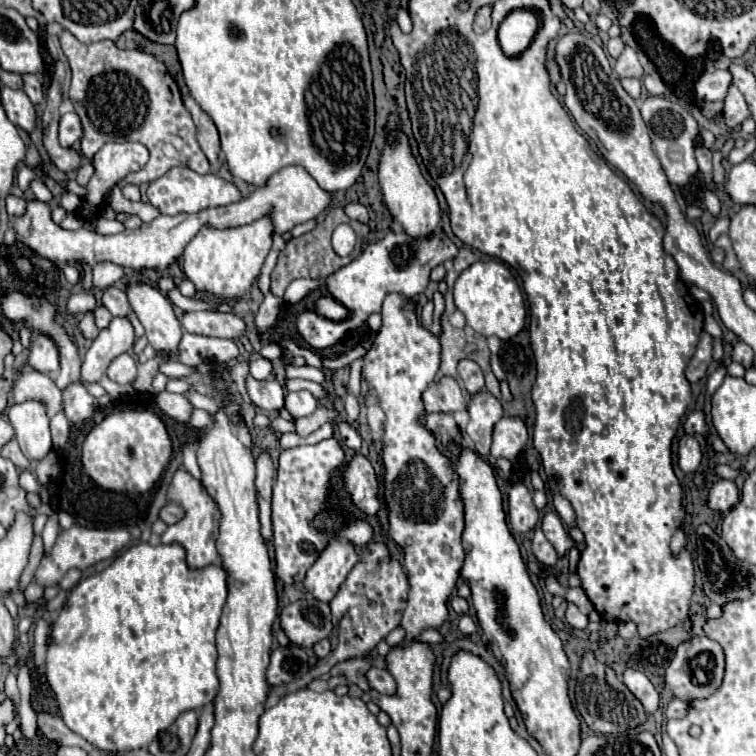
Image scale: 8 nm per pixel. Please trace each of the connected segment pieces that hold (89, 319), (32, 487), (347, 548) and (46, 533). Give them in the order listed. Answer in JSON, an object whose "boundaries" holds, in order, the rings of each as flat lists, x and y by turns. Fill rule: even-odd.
{"boundaries":[[[88,311,88,313,82,315,80,331,82,331,84,337,88,337,88,339,94,339,94,337,98,335,98,327,96,327,96,323,94,323,94,313,92,313,92,311]],[[24,469,20,473,20,485,22,485,24,491,40,491,42,489,40,483,38,483,38,479,36,479,36,475,32,471,28,471,28,469]],[[340,539,330,541,316,559,316,563,306,573,304,579,306,591,310,591,318,601,328,603,356,563,358,555,352,543]],[[58,513,50,515,44,531,42,531,42,537,44,537,44,545,46,545,46,551,54,545,56,537,58,537]]]}

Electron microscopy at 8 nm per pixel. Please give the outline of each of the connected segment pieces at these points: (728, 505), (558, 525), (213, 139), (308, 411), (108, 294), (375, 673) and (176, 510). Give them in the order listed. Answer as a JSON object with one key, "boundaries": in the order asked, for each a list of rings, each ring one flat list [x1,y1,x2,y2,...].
{"boundaries":[[[718,479,710,491,708,491,708,499,706,505,714,511,730,511,734,505,738,503,738,487,734,485,734,481,728,479]],[[546,513,546,515,542,517,542,531,544,531,546,539,554,545,558,557,568,555,568,551,576,547,576,541,568,535,568,531,566,531,564,525,562,525,562,521,560,521,558,515,554,515,554,513]],[[184,95,184,107,190,111,194,125,198,129,198,143,204,151,204,155,208,157,210,163,218,161,218,153,220,153,220,139,218,139,218,129,212,123,212,119,202,111,202,107,192,99,192,95]],[[296,391,296,393,286,393,286,409,294,419,308,417,318,409,318,399,314,405,314,395,310,391]],[[110,287,104,291,102,295,102,305,114,315,114,317,126,317,128,311,130,311,130,303,128,303,128,297,122,289,118,287]],[[370,667,366,671,366,679,370,683,370,687,374,687,378,693,384,695,392,695,396,691,396,681,392,679,392,675,386,669,378,669,378,667]],[[176,503,166,505,166,507,162,509,162,513,160,513,160,519,162,519,164,523,168,523,168,525,180,521,182,517,184,517,184,509,182,509,180,505,176,505]]]}

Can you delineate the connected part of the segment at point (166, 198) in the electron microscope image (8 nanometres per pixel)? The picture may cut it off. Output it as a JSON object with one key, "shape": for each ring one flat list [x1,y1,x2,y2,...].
{"shape":[[172,167,168,173,164,173,162,177,158,177,156,181,150,183,146,195,148,195,148,203,154,205,162,215,198,213,198,211,208,209,208,207,230,205,230,203,242,199,242,193,234,183,224,181,222,177,218,177,214,173,200,175,188,167]]}

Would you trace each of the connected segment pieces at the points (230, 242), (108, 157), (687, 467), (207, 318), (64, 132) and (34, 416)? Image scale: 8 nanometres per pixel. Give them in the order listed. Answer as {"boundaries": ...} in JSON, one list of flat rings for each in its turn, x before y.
{"boundaries":[[[262,217,256,223,234,227,234,229,212,229,204,227,184,249,182,269,186,277,196,285,198,291,204,291,212,299,228,301,242,295,248,295,254,281,260,275,262,263,272,247,272,221]],[[124,141,124,143,106,143,92,159,94,163,94,169,96,173,92,175,90,183,86,185,86,195,82,197,82,205,78,209,78,217,80,219,86,219,86,221,92,221,92,219,98,219,104,209,108,207,108,195,112,191,114,185,118,185,128,173,134,173,138,169,144,169,148,161,148,149,142,145,142,143,134,143,134,141]],[[684,435,678,447,678,467,684,473,694,473,700,467,700,461,702,461,700,443,692,435]],[[196,311,184,313,180,319,182,327,188,333,208,335,208,337,226,337,226,339,240,339,248,352,253,352,248,339,244,337,244,321,234,313,220,313,220,311]],[[74,111,62,115,62,119,60,119,60,145,62,147,72,147,80,137,82,137,80,117]],[[26,401,20,405,12,405,8,411,8,419,16,431,16,441,20,443,22,453,30,461,40,461,50,453,50,419,42,403]]]}

